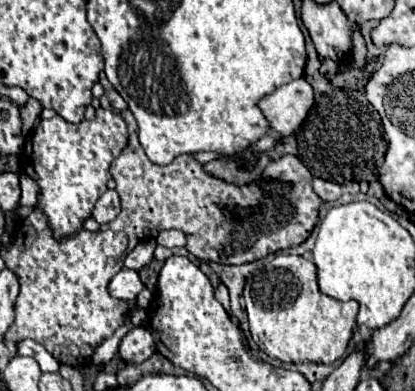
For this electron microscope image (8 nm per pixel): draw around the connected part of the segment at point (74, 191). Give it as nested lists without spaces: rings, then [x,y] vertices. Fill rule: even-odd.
[[[98,109],[96,117],[92,121],[82,121],[78,125],[68,123],[60,117],[42,119],[38,123],[38,127],[34,129],[34,135],[30,139],[30,145],[32,145],[32,157],[30,157],[32,177],[36,179],[36,183],[40,187],[36,207],[46,215],[48,227],[50,227],[52,235],[56,237],[56,241],[62,241],[62,239],[76,235],[82,229],[82,223],[88,217],[92,217],[92,209],[94,209],[96,201],[106,191],[106,183],[110,177],[108,167],[114,161],[114,157],[126,147],[126,141],[128,141],[126,123],[120,115],[116,115],[110,109]]]

